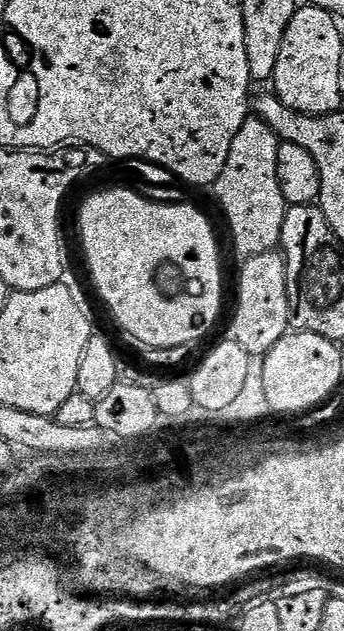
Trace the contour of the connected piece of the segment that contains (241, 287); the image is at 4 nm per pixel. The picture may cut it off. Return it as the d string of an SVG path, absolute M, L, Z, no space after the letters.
M277 250L249 256L242 272L238 275L238 304L234 307L233 342L240 345L252 357L265 357L273 347L290 331L290 306L286 284L286 261Z

